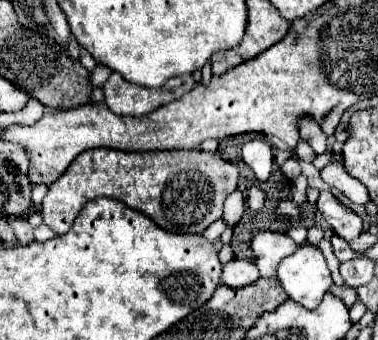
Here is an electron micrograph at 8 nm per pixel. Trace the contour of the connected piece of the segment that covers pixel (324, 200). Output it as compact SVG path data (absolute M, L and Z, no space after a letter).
M324 190L318 198L318 210L322 212L324 220L334 228L334 232L344 240L354 240L362 232L362 220L358 214L354 214L348 206L336 200L336 196L330 190Z

